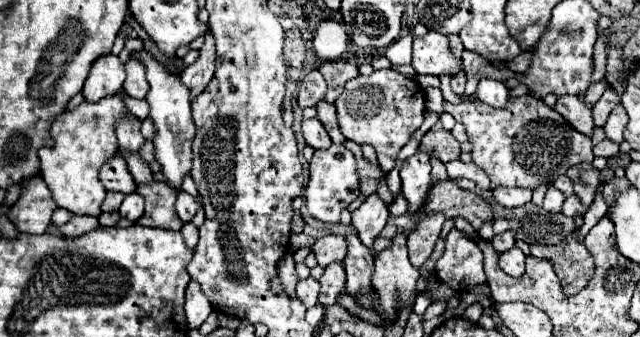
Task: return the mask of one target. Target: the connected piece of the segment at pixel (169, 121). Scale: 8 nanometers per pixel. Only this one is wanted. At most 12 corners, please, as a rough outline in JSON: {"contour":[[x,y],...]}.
{"contour":[[146,50],[154,156],[182,192],[196,126],[190,90]]}

